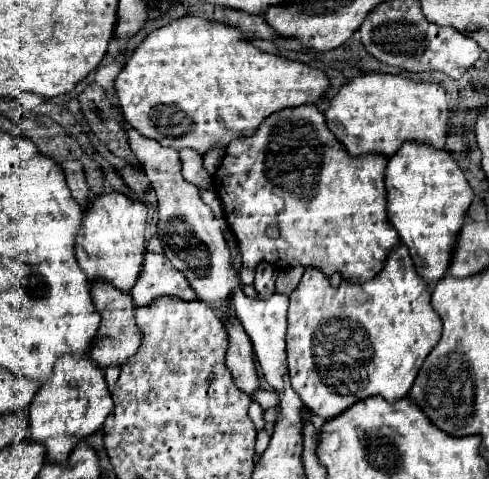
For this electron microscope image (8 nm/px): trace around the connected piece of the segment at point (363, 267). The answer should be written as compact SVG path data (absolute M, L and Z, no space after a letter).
M302 105L298 109L284 109L278 113L272 113L264 123L262 129L258 129L258 133L254 133L252 137L246 137L242 141L232 141L226 149L226 155L220 163L220 167L214 173L214 183L216 183L216 193L222 199L224 205L224 217L238 241L240 253L242 253L242 265L244 267L256 267L260 261L272 263L278 269L290 269L296 265L302 267L312 267L322 271L326 277L340 273L342 279L350 281L350 283L364 283L374 279L374 275L378 275L378 271L382 269L388 253L400 243L398 231L394 229L394 225L388 223L388 213L386 213L386 187L384 187L384 175L386 175L386 165L388 159L376 153L368 153L362 157L352 157L346 153L346 149L342 147L342 143L334 137L334 133L328 129L326 125L326 117L324 113L320 113L314 105Z

